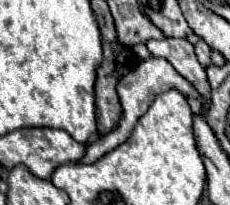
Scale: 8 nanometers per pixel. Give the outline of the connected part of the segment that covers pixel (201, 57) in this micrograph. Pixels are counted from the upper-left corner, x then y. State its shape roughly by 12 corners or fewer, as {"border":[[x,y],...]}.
{"border":[[196,44],[196,56],[204,68],[212,64],[210,46]]}

